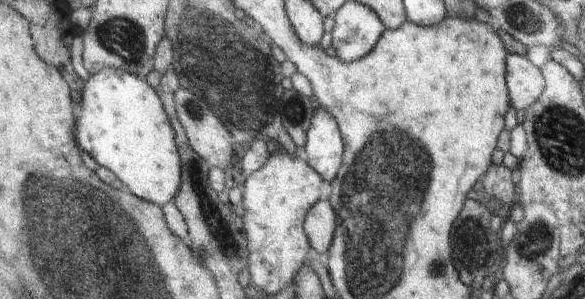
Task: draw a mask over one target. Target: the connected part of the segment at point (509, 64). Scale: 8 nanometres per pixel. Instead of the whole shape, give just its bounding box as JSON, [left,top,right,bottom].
[505,54,545,111]

